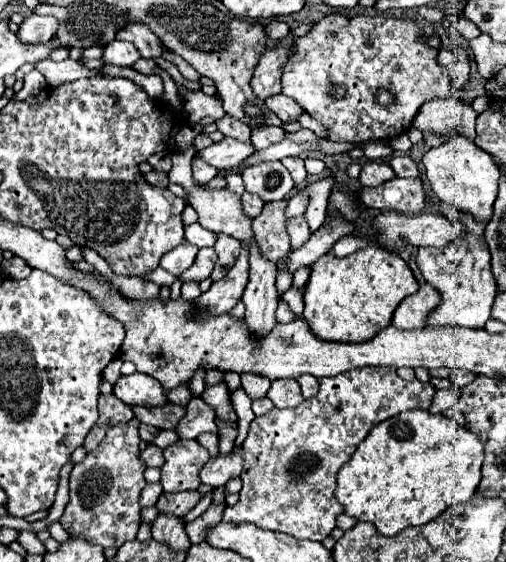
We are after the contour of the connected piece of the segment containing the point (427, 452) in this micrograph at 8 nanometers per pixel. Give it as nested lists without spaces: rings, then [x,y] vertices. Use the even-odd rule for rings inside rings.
[[[407,410],[397,418],[389,418],[373,426],[367,438],[357,446],[351,460],[337,472],[335,498],[345,506],[349,516],[375,524],[377,532],[383,536],[395,536],[403,528],[431,522],[447,506],[467,504],[481,480],[481,464],[483,444],[467,428],[457,426],[441,414],[433,416],[427,410]]]

